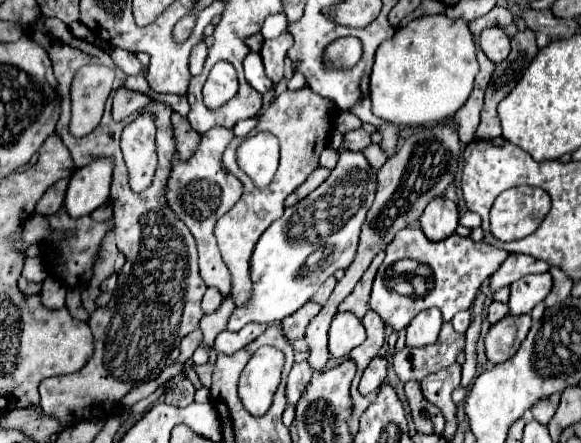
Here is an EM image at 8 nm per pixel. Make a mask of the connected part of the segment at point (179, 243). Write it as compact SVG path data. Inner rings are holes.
M40 17L34 23L34 31L46 31L52 37L52 47L48 49L50 59L54 63L54 73L60 83L58 91L62 95L62 113L56 125L58 137L64 141L70 151L76 168L85 166L92 157L110 157L114 163L114 174L110 190L110 199L114 205L116 217L116 243L118 249L126 255L126 265L118 273L118 287L112 293L106 311L94 311L90 315L90 329L94 333L96 345L94 355L88 365L72 375L50 377L40 383L40 405L44 413L56 417L68 427L78 425L86 419L108 419L114 415L114 409L120 407L124 395L128 395L140 383L158 379L162 369L168 363L170 353L180 345L182 337L194 331L202 319L202 295L206 285L198 273L198 251L190 229L176 217L176 213L168 207L164 191L168 181L168 167L172 167L174 153L174 129L170 125L172 107L158 99L152 99L147 108L134 112L128 119L116 123L111 116L111 104L117 87L123 85L127 75L118 69L110 55L94 45L70 37L68 27L50 17ZM64 37L70 37L64 39ZM88 65L108 65L115 71L113 90L106 102L100 125L86 137L72 137L68 131L70 123L70 83L74 73ZM140 113L156 115L156 145L158 145L158 169L154 183L142 191L132 193L128 185L128 169L120 151L120 133L122 129L140 115ZM87 161L87 162L84 162Z

